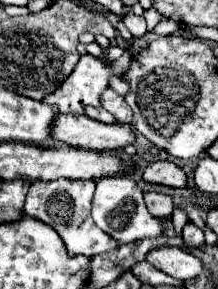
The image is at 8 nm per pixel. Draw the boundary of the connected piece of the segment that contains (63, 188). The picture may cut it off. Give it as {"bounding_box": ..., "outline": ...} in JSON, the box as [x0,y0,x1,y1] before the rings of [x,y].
{"bounding_box":[25,179,117,255],"outline":[[[57,179],[57,181],[33,181],[25,201],[25,213],[45,225],[53,227],[59,237],[63,239],[69,255],[101,255],[105,251],[113,251],[117,241],[103,233],[91,217],[91,199],[95,193],[93,181],[71,181],[71,179]]]}

